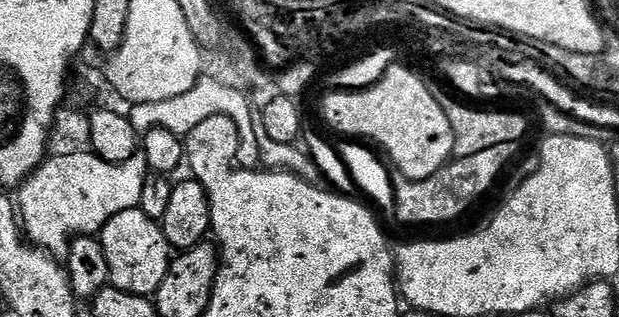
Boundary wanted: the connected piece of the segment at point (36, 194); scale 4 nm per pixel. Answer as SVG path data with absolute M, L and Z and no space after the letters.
M93 151L68 154L64 157L48 155L43 163L27 177L17 189L17 215L21 227L30 243L56 258L67 255L67 248L77 236L95 236L102 233L104 226L117 214L130 208L138 208L141 190L149 172L145 158L136 154L123 164L102 160Z

